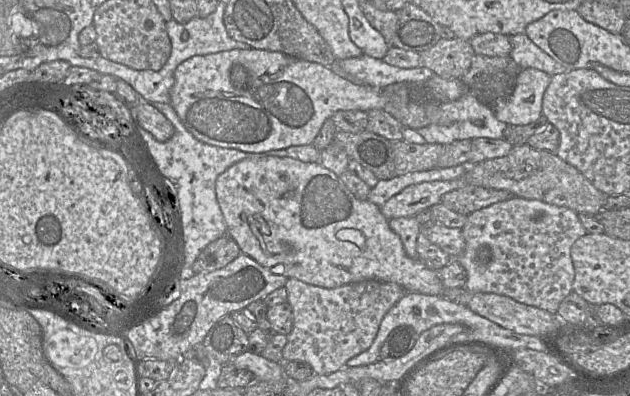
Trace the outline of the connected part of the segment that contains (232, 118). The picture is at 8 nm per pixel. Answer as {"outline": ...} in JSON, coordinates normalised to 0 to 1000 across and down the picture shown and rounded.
{"outline":[[[368,124],[329,139],[311,139],[286,159],[276,182],[276,212],[270,227],[270,265],[276,273],[292,321],[314,354],[352,374],[376,376],[394,386],[414,386],[444,379],[460,369],[492,366],[506,336],[513,311],[533,283],[592,275],[613,275],[613,237],[606,225],[595,225],[579,212],[563,212],[540,189],[525,169],[457,141],[446,131],[411,124]]]}

